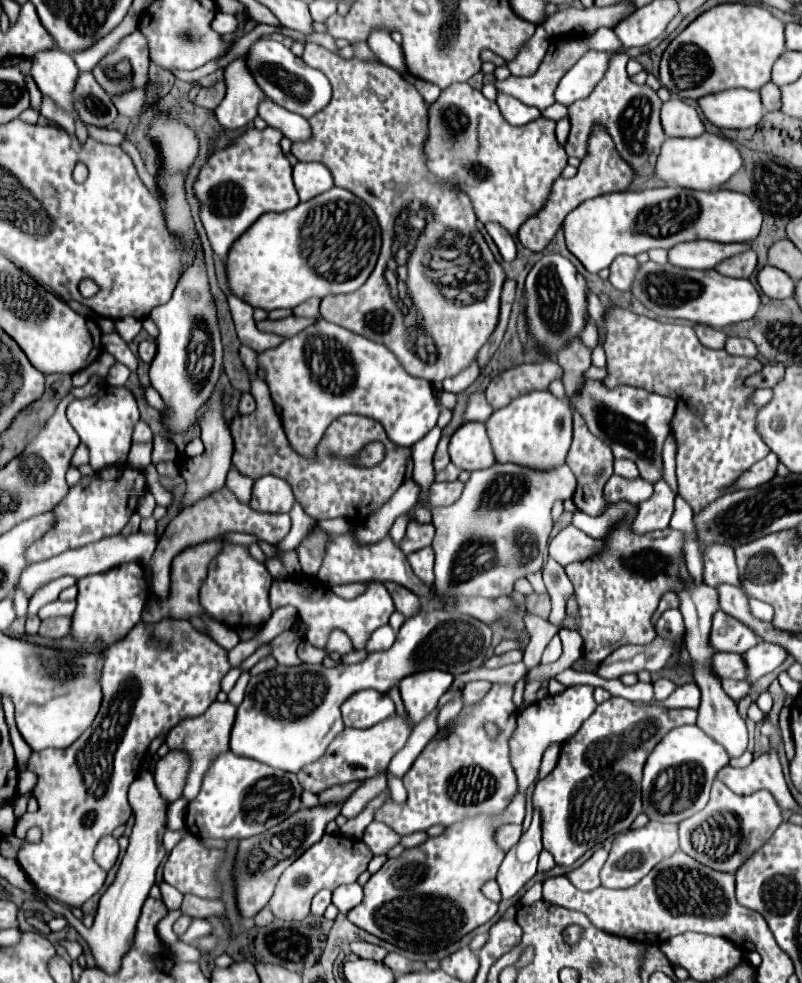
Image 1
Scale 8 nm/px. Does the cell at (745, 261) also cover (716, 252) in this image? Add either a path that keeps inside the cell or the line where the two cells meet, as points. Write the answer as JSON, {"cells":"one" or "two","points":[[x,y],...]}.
{"cells":"two","points":[[715,269],[718,264],[730,259],[730,256],[735,256],[740,252],[751,249]]}

